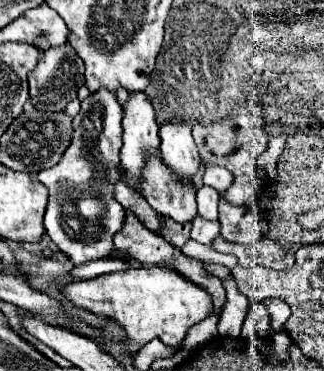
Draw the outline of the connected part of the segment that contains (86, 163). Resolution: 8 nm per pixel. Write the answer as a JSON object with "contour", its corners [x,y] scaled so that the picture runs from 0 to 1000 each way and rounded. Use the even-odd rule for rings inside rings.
{"contour":[[[306,240],[275,256],[250,278],[250,299],[225,326],[219,391],[194,412],[194,429],[170,450],[114,472],[114,482],[151,509],[139,569],[145,633],[231,714],[269,714],[287,698],[336,693],[355,671],[349,633],[380,612],[386,563],[355,536],[355,499],[373,488],[373,321],[380,288],[361,278],[349,251]]]}

